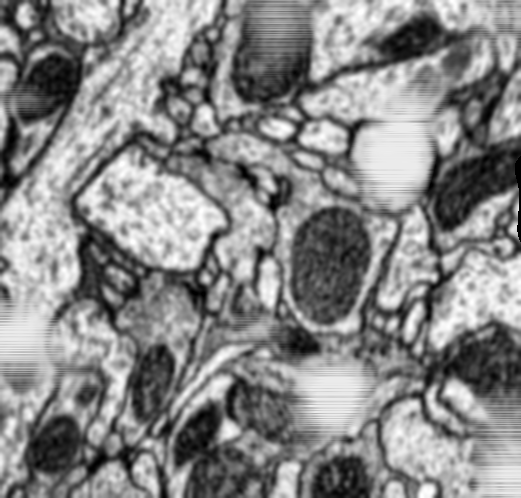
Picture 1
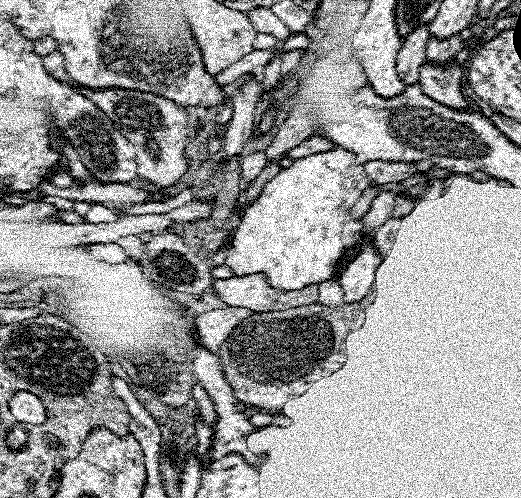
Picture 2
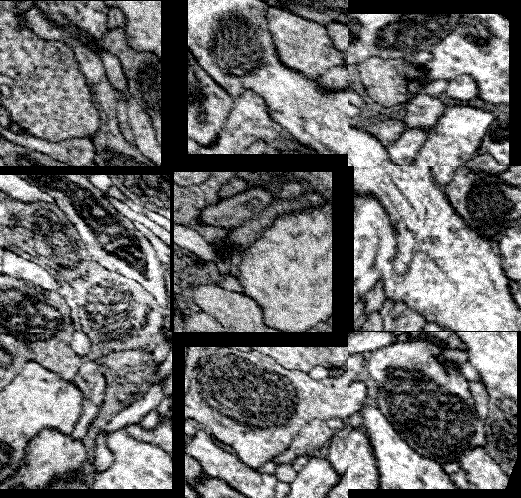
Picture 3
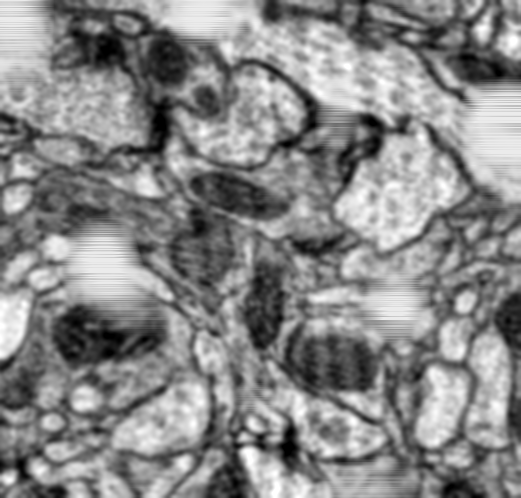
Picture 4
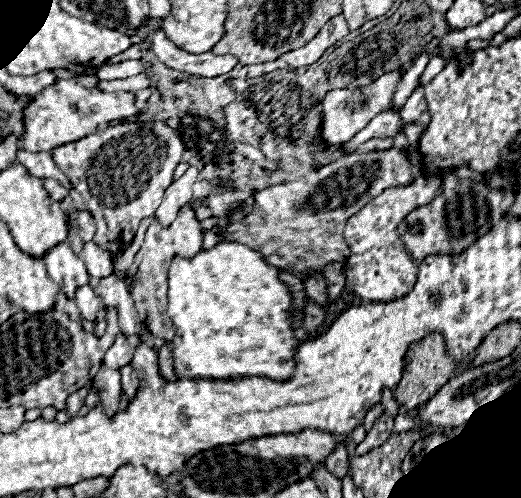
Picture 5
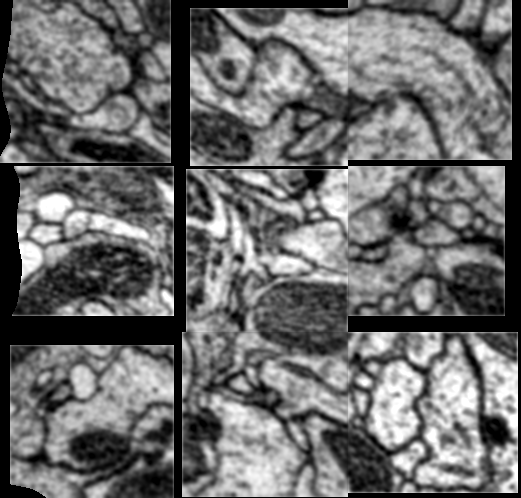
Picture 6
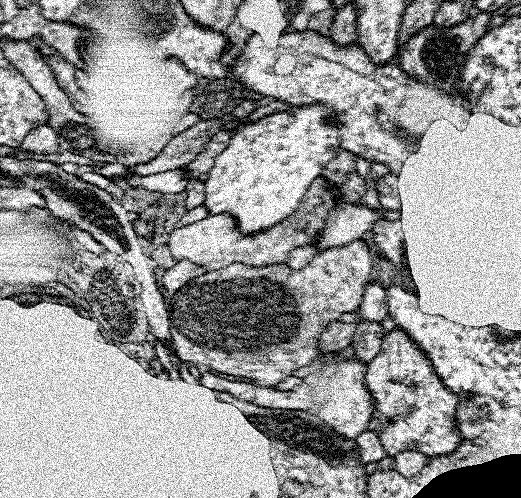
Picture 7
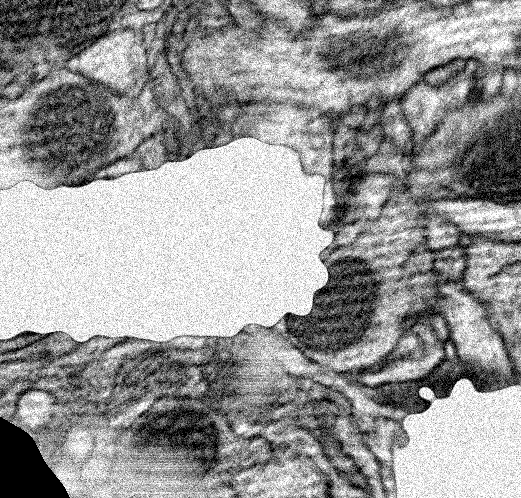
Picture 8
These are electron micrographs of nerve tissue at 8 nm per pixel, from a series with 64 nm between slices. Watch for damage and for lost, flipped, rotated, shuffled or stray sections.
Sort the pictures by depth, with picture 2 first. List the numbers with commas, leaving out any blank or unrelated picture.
2, 8, 7, 3, 6, 1, 5, 4

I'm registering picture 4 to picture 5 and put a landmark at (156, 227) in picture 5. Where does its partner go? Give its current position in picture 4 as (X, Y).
(354, 296)

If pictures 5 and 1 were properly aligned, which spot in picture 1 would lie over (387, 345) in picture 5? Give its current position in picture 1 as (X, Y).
(24, 288)

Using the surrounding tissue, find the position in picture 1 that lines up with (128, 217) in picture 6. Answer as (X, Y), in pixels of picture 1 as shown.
(271, 483)

